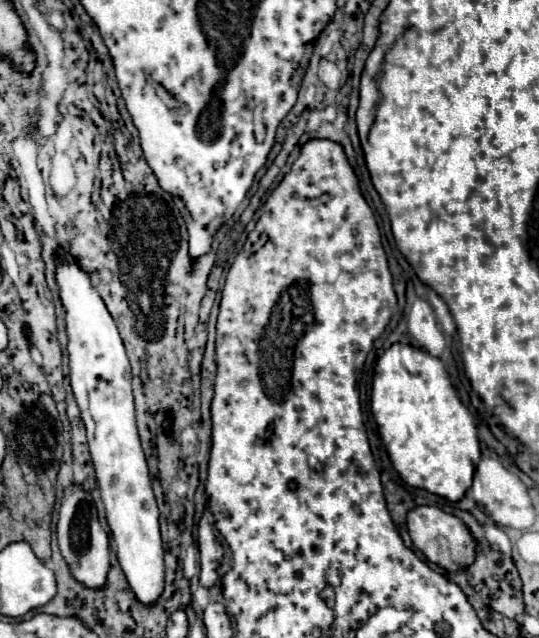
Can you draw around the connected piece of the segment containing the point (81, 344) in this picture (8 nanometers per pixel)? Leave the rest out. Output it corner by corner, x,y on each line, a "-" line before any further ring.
59,256
57,286
67,312
71,388
81,410
81,420
87,428
89,452
93,458
101,500
107,510
107,524
117,544
117,560
137,600
141,604
155,604
165,586
159,510
137,434
131,394
131,366
123,348
123,340
101,296
75,260
65,260

